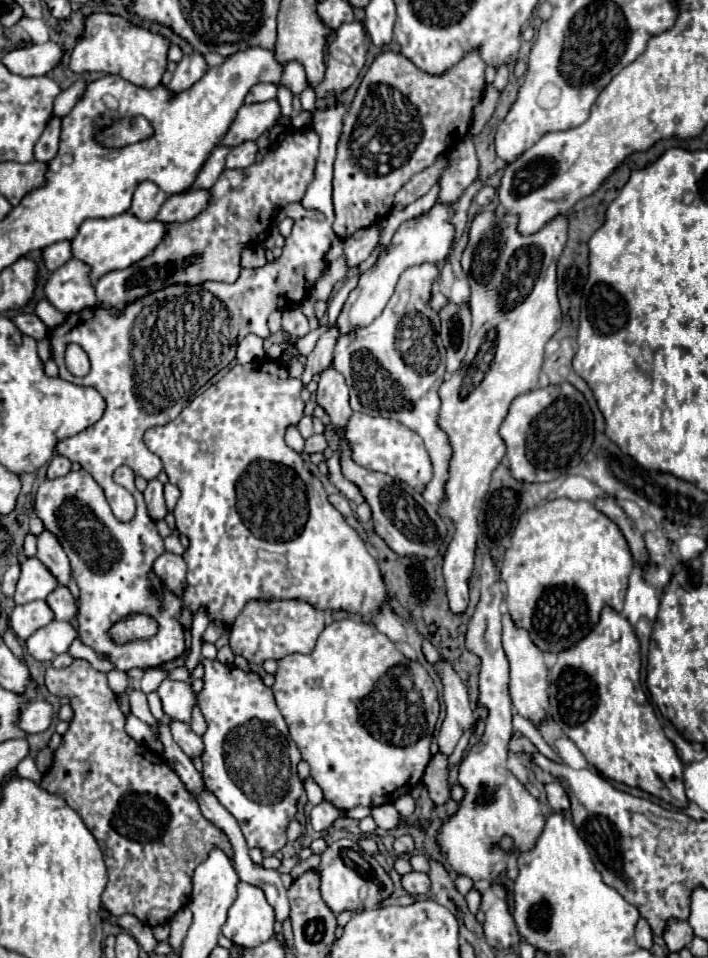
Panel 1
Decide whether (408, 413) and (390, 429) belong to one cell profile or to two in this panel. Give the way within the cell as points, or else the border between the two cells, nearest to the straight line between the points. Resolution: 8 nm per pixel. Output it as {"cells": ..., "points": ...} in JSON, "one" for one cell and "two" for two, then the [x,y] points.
{"cells":"two","points":[[354,411],[364,412],[374,417],[382,416],[383,418],[398,420],[407,428],[411,428],[413,432],[416,432],[423,439],[432,464]]}

